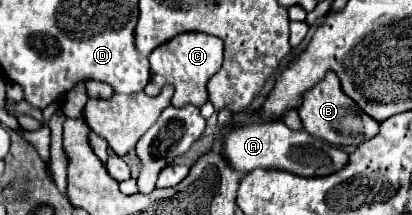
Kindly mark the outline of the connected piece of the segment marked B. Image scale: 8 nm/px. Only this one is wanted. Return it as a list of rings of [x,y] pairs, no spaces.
[[[327,71],[325,77],[311,87],[309,91],[303,93],[301,105],[299,105],[299,117],[307,133],[325,139],[335,145],[347,145],[347,147],[357,147],[359,143],[371,139],[375,131],[379,131],[379,123],[371,119],[355,101],[351,101],[339,83],[339,77],[335,71]]]

